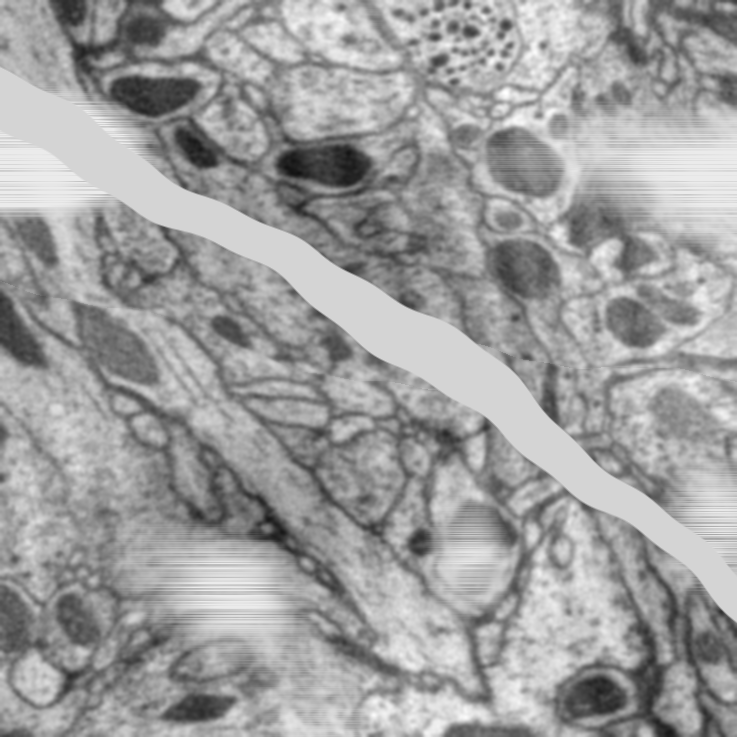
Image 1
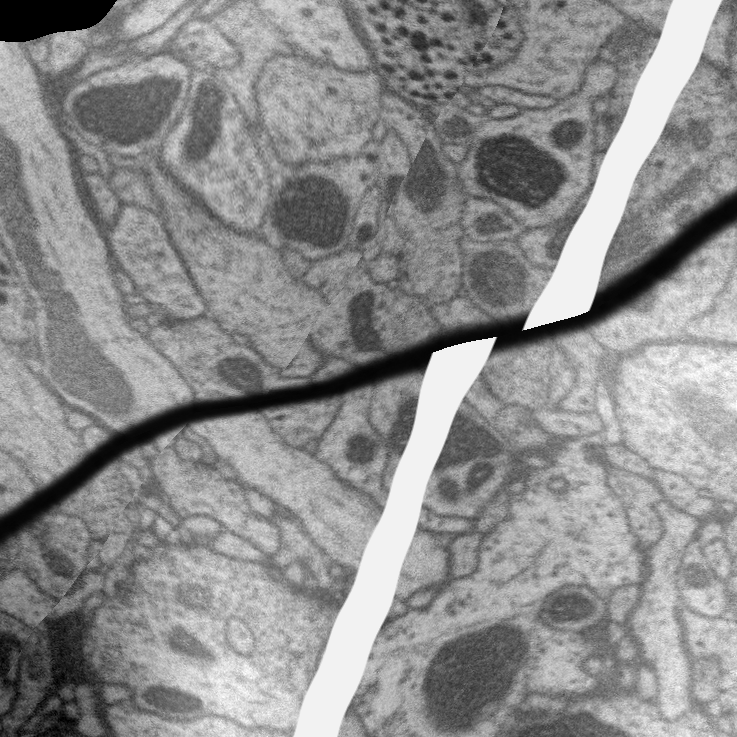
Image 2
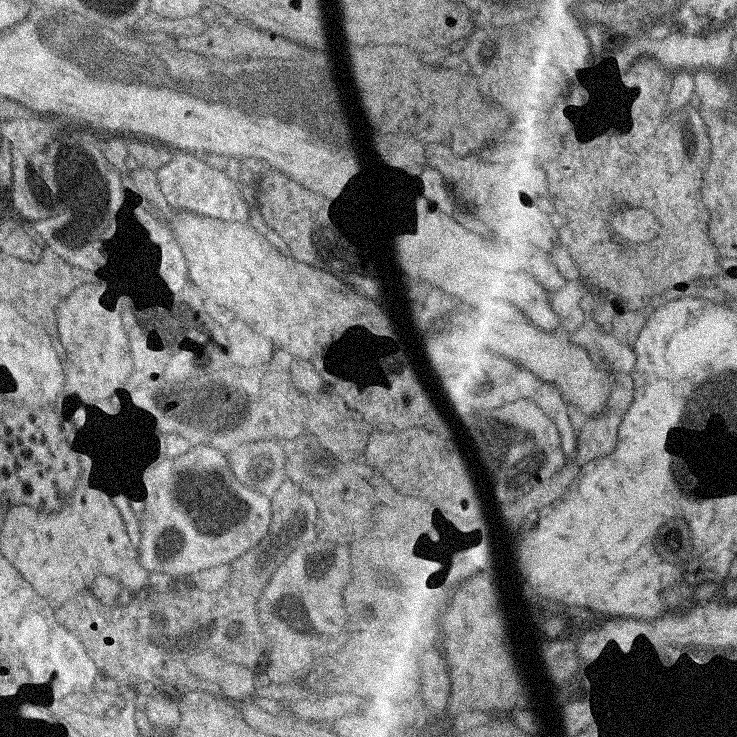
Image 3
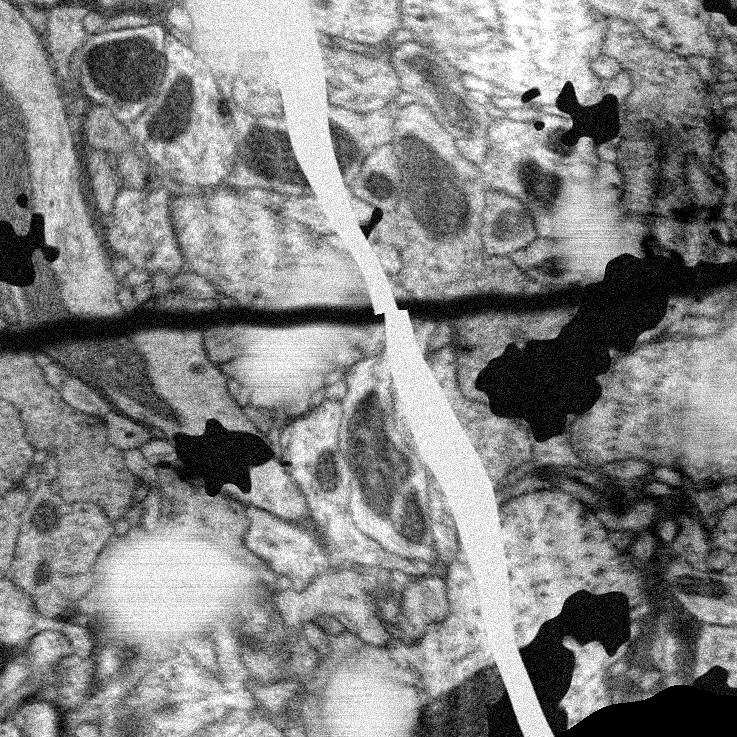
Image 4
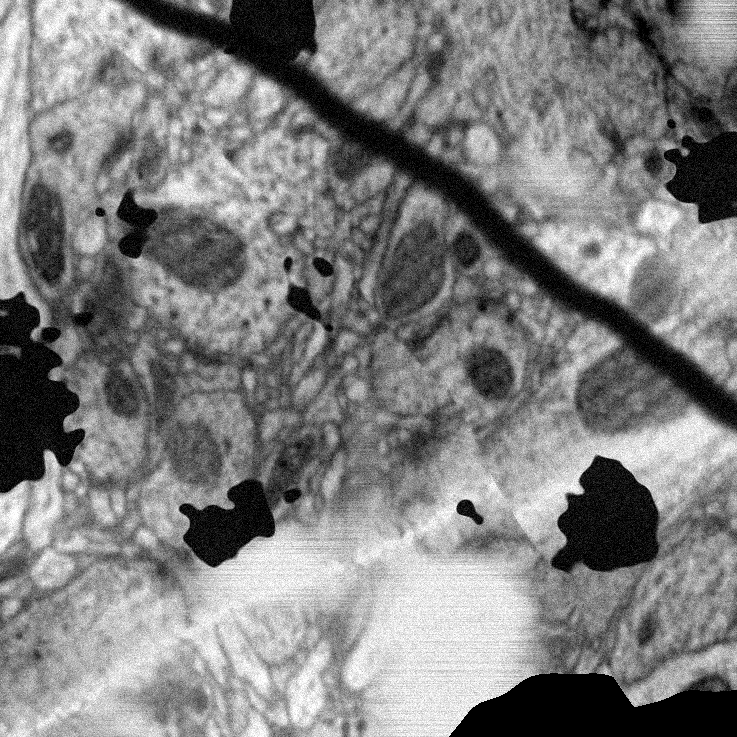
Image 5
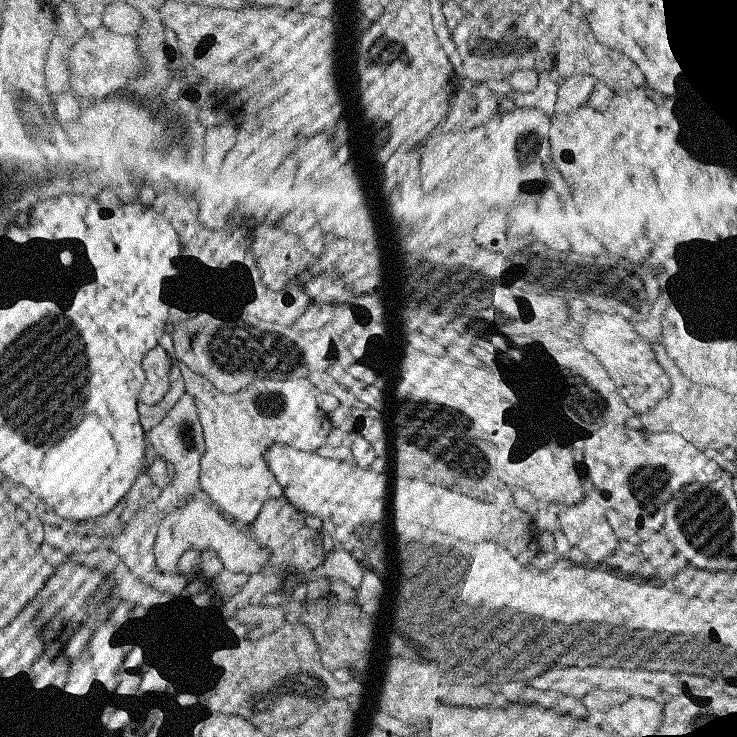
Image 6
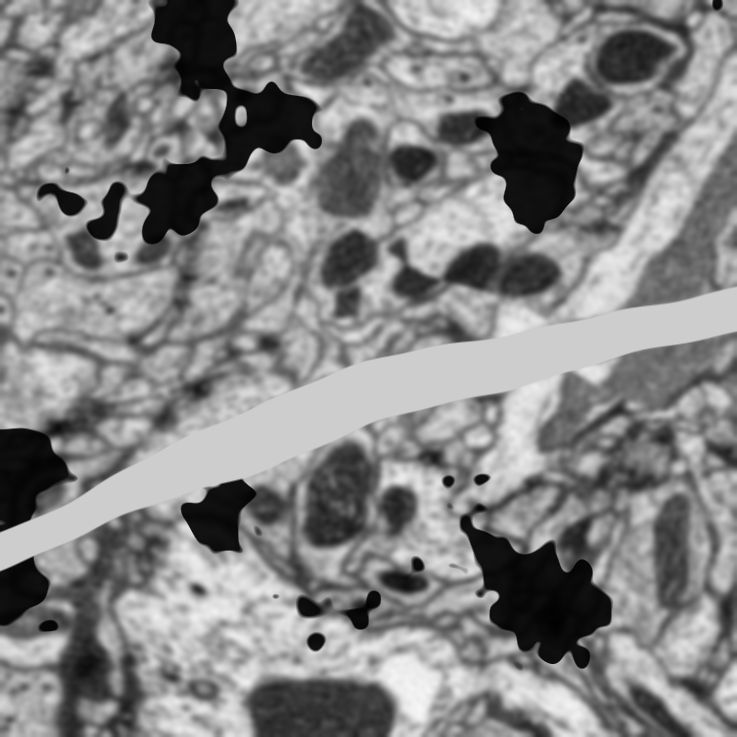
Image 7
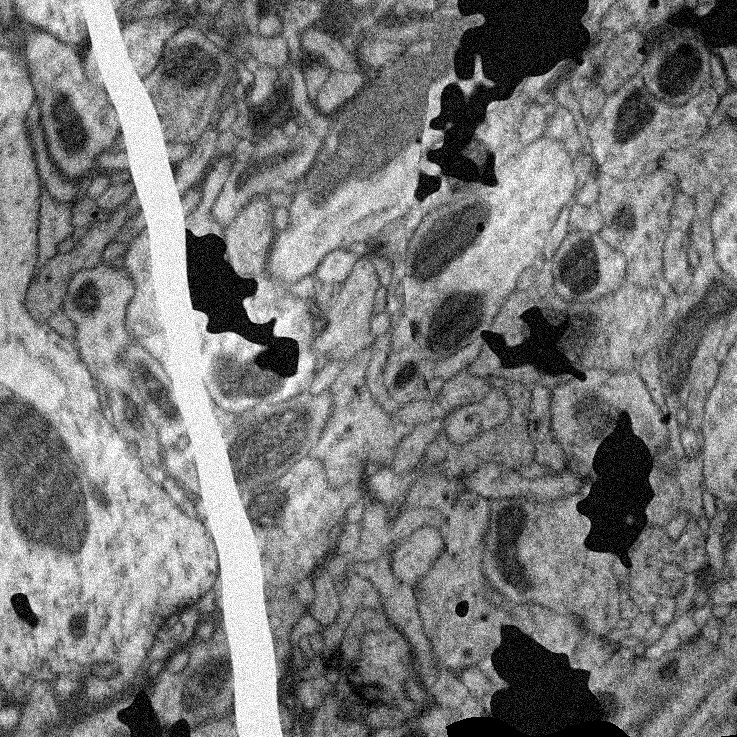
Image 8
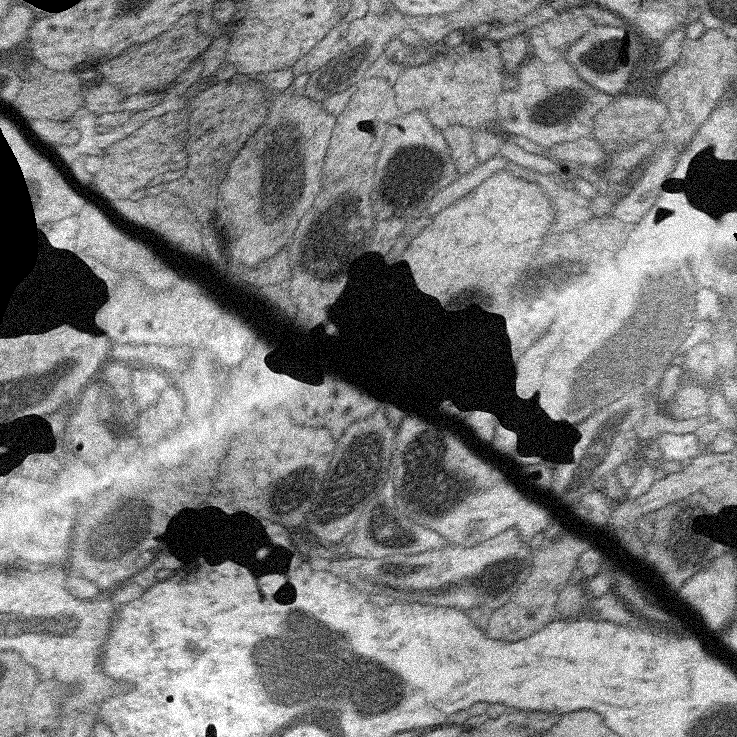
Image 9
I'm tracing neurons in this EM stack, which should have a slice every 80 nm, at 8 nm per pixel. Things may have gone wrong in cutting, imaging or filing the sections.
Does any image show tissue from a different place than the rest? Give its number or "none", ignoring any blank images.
5

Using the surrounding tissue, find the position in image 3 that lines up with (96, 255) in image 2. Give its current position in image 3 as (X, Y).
(197, 143)

